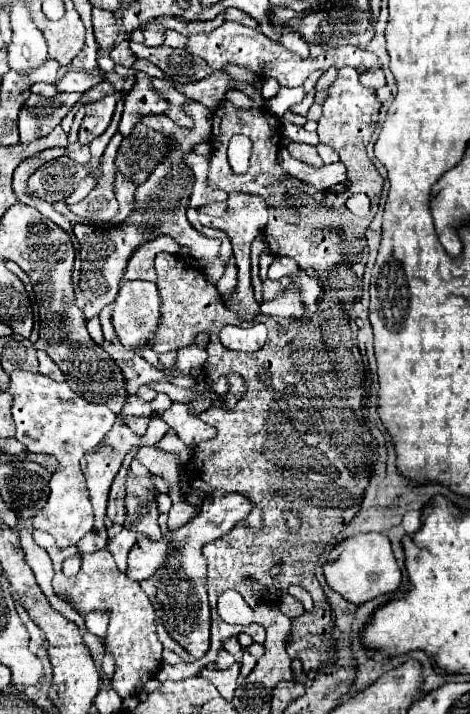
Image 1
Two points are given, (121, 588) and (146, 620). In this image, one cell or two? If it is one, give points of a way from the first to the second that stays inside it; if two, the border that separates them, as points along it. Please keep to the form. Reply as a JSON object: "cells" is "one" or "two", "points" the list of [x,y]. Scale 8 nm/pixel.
{"cells":"one","points":[[128,606]]}

